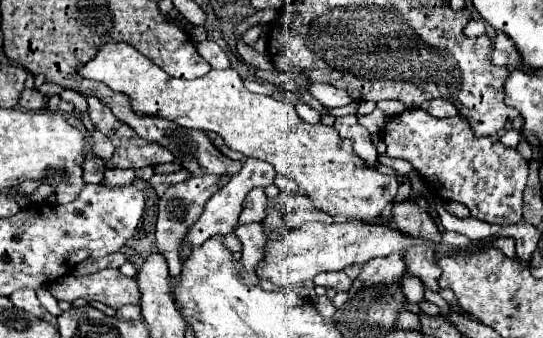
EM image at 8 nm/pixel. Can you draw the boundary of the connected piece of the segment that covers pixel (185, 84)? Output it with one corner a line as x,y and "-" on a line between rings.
106,43
104,47
98,47
96,57
80,69
80,75
86,79
100,81
100,83
108,85
112,91
128,95
130,107
138,115
156,115
162,119
172,119
180,127
214,131
226,141
226,145
232,151
240,151
244,157
256,157
260,161
264,159
266,163
274,165
274,169
280,175
292,179
312,199
314,207
324,211
326,215
342,217
342,219
368,219
368,221
372,221
372,219
382,215
384,207
394,199
394,195
398,191
396,177
382,175
376,169
366,169
362,159
352,151
352,141
340,139
340,135
334,127
326,127
322,123
310,125
298,117
296,109
290,103
280,101
276,97
250,93
234,69
222,69
222,71
212,69
204,77
198,77
192,81
176,79
176,77
166,75
156,63
152,63
148,57
138,53
132,45
128,45
128,43

